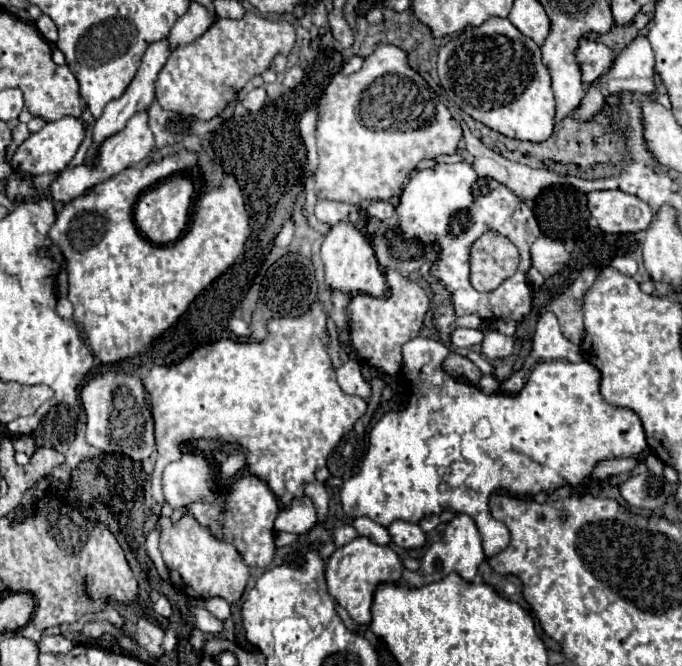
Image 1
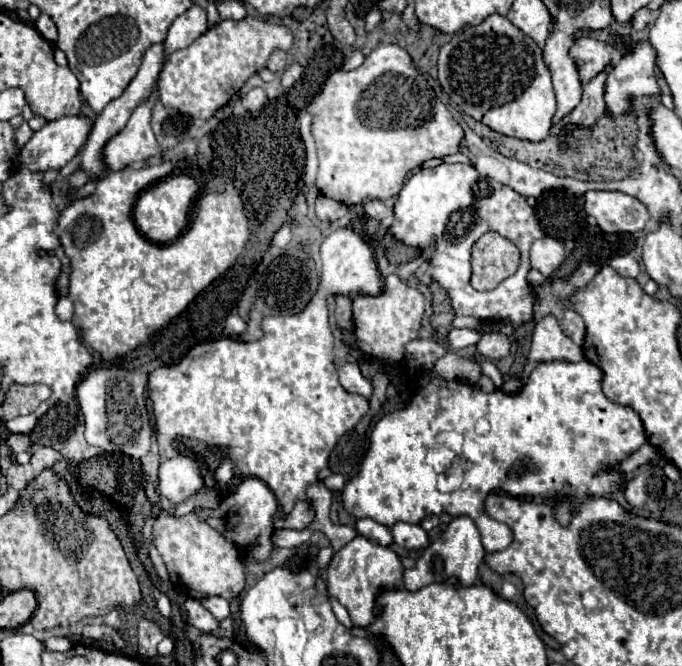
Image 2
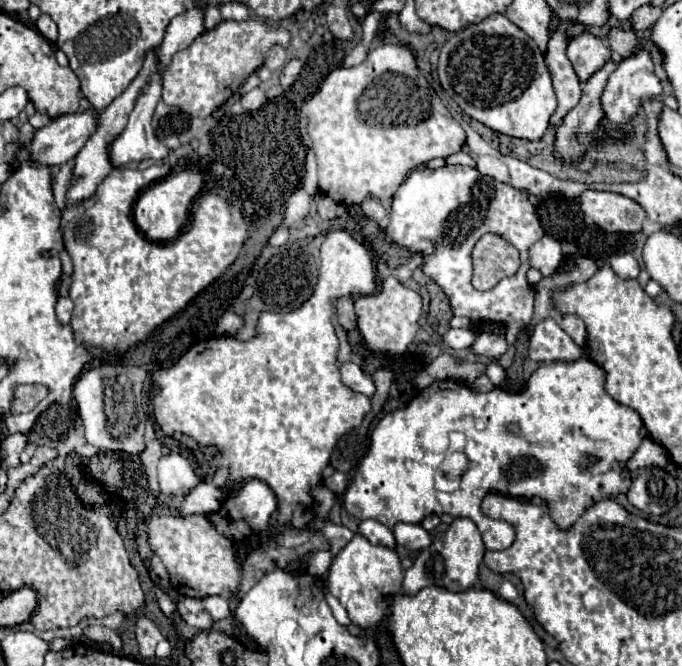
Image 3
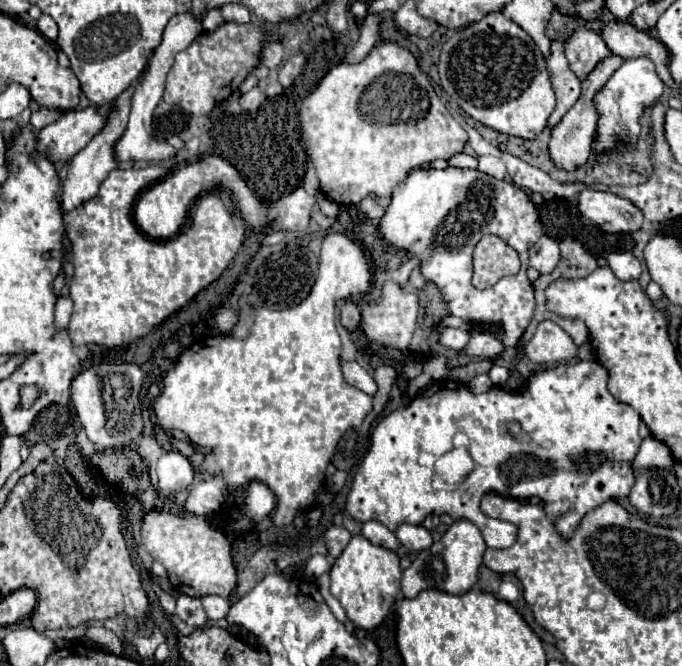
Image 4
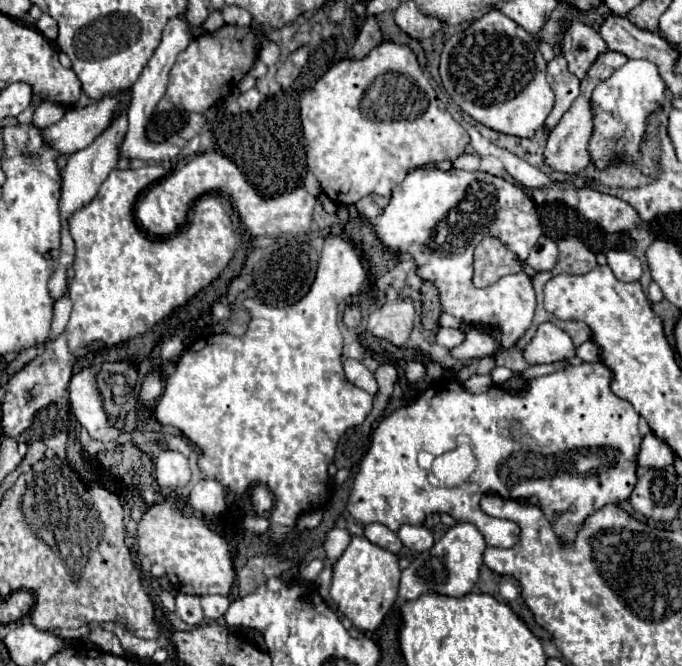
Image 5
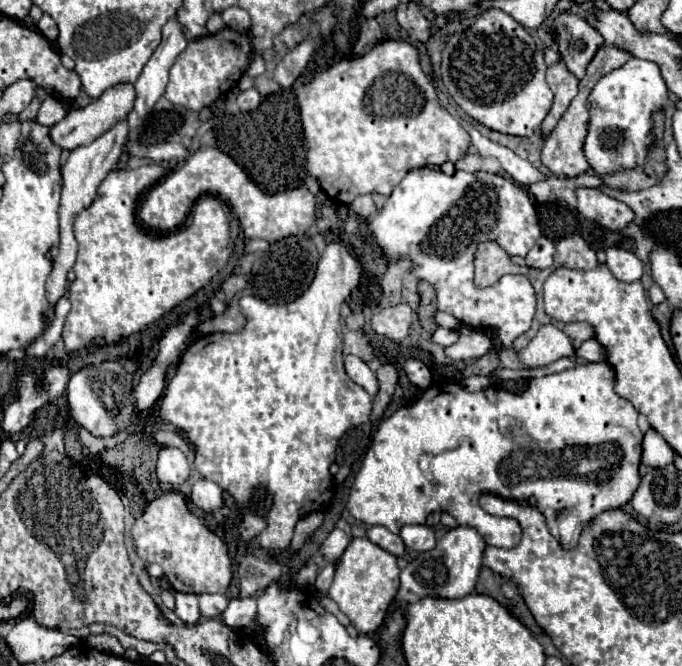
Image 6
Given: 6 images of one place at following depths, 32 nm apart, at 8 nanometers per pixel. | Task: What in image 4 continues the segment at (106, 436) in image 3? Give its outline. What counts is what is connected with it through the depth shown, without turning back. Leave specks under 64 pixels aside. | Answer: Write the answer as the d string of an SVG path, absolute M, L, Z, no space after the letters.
M98 364L72 380L72 402L88 440L100 448L136 448L144 432L144 390L146 374L132 364Z

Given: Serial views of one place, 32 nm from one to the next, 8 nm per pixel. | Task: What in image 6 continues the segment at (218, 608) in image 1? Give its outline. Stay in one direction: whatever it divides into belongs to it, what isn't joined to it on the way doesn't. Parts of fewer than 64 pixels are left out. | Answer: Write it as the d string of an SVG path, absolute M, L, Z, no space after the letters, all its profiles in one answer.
M200 594L198 596L200 600L200 612L202 616L208 620L208 618L218 618L224 608L228 608L228 596L224 594Z

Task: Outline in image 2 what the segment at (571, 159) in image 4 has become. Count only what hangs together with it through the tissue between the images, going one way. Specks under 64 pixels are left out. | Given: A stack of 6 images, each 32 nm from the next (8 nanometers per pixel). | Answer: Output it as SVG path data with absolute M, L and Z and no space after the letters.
M612 66L606 68L606 72L598 74L594 80L590 80L584 86L584 96L582 102L570 112L570 122L580 124L580 126L594 126L594 122L606 112L604 104L604 80L606 74L612 70Z

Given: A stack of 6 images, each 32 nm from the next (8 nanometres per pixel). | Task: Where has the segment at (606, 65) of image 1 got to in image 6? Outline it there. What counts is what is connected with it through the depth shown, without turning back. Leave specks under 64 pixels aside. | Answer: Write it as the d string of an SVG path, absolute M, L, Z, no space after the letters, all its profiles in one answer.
M568 12L560 14L554 24L562 60L576 78L582 78L586 66L592 62L592 56L596 56L596 52L604 46L604 38L586 20Z

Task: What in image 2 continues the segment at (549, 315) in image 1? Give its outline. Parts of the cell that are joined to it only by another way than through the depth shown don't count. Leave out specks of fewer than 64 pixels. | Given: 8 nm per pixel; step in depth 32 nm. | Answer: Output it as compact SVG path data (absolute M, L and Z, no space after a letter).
M548 314L544 316L534 330L532 336L532 348L530 348L530 360L534 362L552 362L552 360L568 360L568 362L580 362L584 358L584 352L578 344L574 344L558 326L558 320Z

